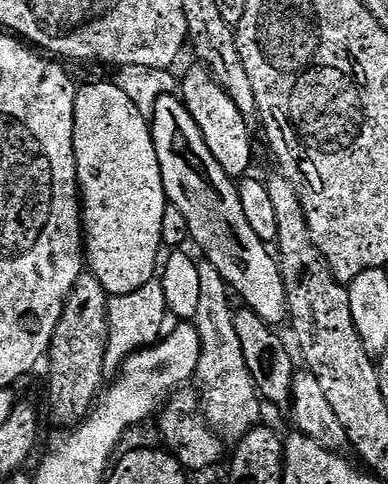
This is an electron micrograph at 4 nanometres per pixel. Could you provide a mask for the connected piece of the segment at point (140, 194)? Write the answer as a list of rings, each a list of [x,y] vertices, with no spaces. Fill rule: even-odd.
[[[116,82],[85,84],[73,97],[73,157],[77,167],[77,187],[88,271],[110,297],[142,288],[154,279],[159,268],[157,251],[162,251],[161,222],[167,207],[163,182],[153,149],[153,133],[142,113],[119,90]]]

